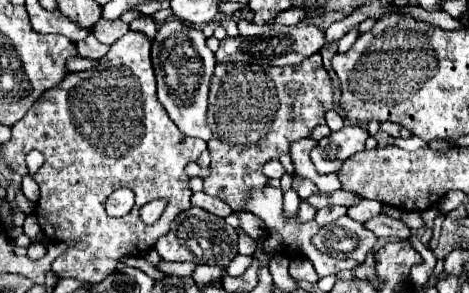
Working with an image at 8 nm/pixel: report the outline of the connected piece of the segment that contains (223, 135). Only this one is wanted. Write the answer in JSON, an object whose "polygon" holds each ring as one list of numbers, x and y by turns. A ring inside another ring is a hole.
{"polygon":[[314,54,310,58,306,58,302,64,296,64,296,66,282,66,282,68,274,68,274,66,248,66,246,70,238,70,234,64,216,64,216,70,214,70,214,76,212,76,212,82,210,82,210,98,208,98,208,114,206,114,206,122,212,130,212,138,208,142,208,150,212,154,212,164,210,164,210,174,204,178,204,192,210,194,210,196,218,196,222,198,234,212,238,212,242,206,244,206,244,194,250,190,250,188,264,188,268,178,262,174,262,166,272,160,272,158,278,158,282,154,288,154,290,150,290,144,296,142,296,140,302,140,302,138,310,138,312,130,320,124,326,124,324,120,324,114,328,110,334,108,334,86,332,86,332,80,328,76,328,72,324,70,322,66,322,56,320,54]]}

